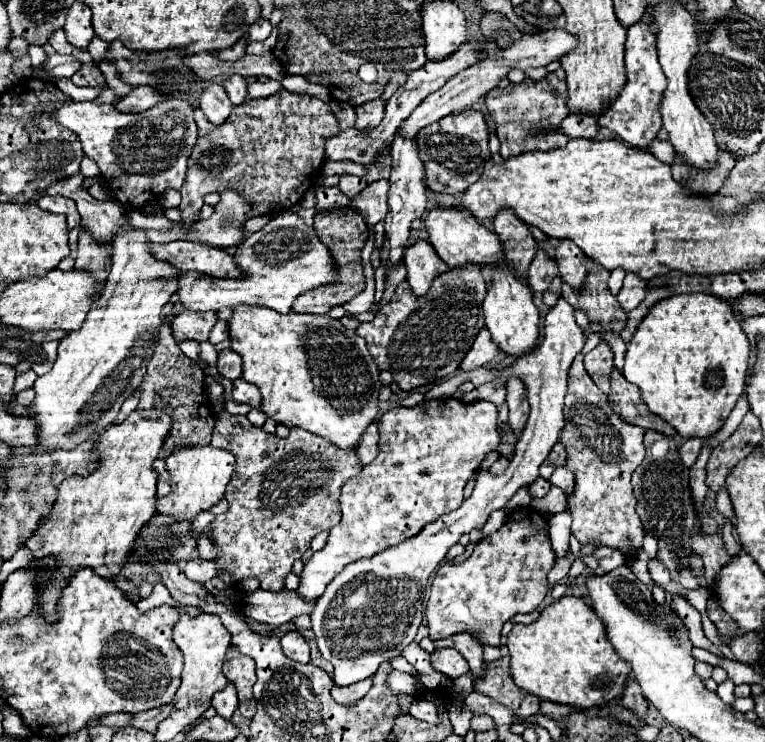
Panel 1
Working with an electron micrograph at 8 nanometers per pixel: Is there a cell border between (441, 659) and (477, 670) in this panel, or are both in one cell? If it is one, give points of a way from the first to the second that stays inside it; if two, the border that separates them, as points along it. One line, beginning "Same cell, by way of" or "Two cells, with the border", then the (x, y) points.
Two cells, with the border (435, 650), (446, 647), (455, 648), (467, 660), (468, 667), (470, 667), (469, 673)

